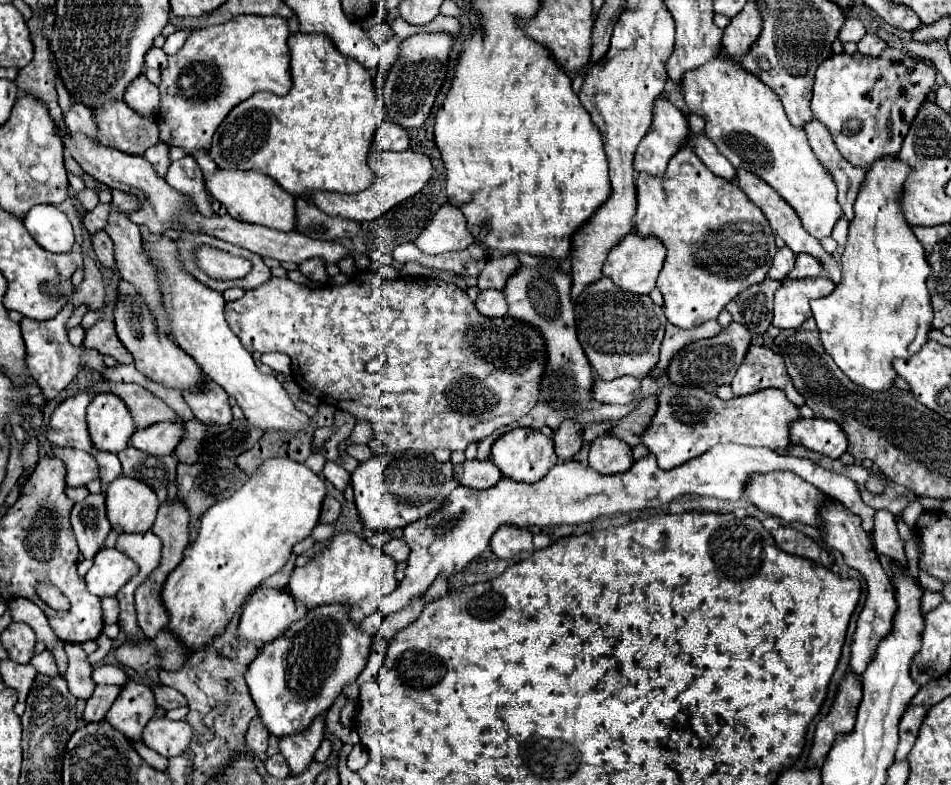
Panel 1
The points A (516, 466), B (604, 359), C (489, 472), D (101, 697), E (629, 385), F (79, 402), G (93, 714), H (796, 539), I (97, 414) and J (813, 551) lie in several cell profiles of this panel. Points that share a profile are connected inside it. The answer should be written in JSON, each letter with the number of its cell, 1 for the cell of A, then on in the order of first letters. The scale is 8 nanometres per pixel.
{"A":1,"B":2,"C":3,"D":4,"E":5,"F":6,"G":4,"H":7,"I":8,"J":7}

